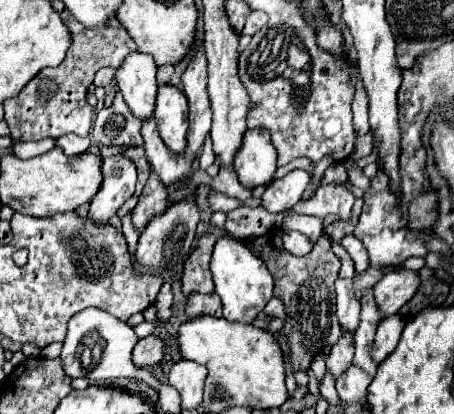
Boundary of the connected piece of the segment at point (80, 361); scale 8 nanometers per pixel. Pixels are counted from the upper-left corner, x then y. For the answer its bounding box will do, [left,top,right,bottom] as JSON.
[61,307,159,393]

